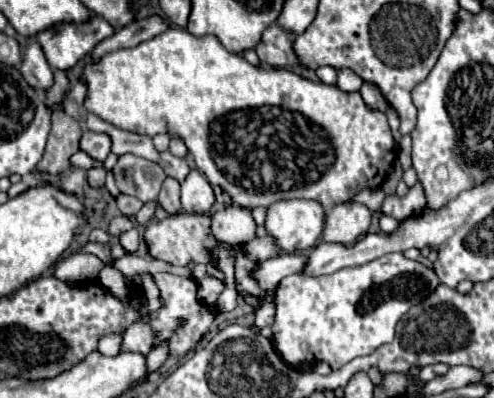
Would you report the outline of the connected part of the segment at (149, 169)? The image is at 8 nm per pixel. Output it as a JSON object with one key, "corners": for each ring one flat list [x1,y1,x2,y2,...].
{"corners":[[133,154,119,158,113,168,113,176,123,194,135,196,141,202,157,200,161,184,167,178,159,164]]}

